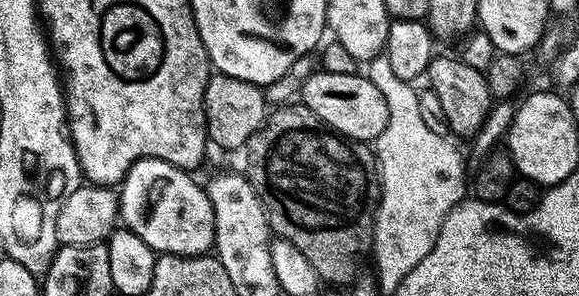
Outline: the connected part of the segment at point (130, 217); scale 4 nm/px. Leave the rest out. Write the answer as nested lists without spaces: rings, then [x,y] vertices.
[[[149,157],[144,161],[137,161],[134,166],[126,173],[125,181],[120,185],[120,217],[124,222],[125,228],[132,230],[136,235],[140,235],[140,239],[144,239],[144,243],[148,243],[148,247],[154,249],[158,255],[173,255],[175,257],[201,257],[209,254],[214,249],[214,205],[210,202],[209,192],[205,188],[201,189],[196,182],[193,181],[191,174],[185,169],[177,169],[172,163],[167,161],[156,161]]]

